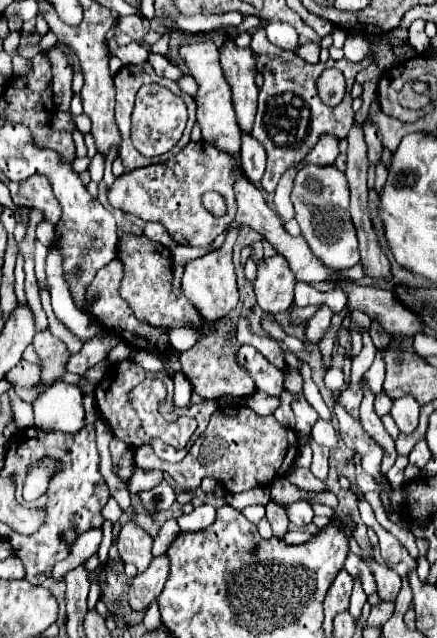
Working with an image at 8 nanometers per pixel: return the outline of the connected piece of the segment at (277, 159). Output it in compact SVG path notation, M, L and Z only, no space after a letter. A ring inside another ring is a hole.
M258 30L252 36L252 42L248 46L256 58L256 70L264 76L264 88L260 90L260 104L258 104L258 114L256 114L256 124L252 130L252 136L266 148L266 156L268 156L268 166L262 178L262 188L270 194L276 190L276 184L280 180L280 176L294 164L298 164L318 142L318 138L322 134L330 134L336 136L338 140L344 140L348 136L352 120L354 120L354 112L352 112L351 90L354 84L354 76L370 66L370 62L362 62L362 64L354 64L346 58L342 60L328 60L328 62L318 62L318 64L308 64L302 58L296 58L294 54L276 48L274 44L268 42L268 38L264 36L264 30ZM326 68L338 68L342 70L344 78L346 78L346 96L342 100L342 104L338 104L336 108L328 108L324 104L320 104L318 94L316 94L316 78L326 70Z

